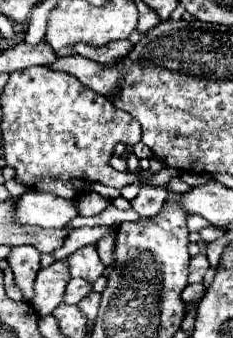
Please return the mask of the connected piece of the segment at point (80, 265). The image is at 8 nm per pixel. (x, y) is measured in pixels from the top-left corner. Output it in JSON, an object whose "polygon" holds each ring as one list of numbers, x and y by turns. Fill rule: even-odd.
{"polygon":[[96,245,80,247,72,255,68,255,64,261,68,263,72,277,82,277,88,283,94,283,106,269,106,265,102,265,102,261,98,257]]}

